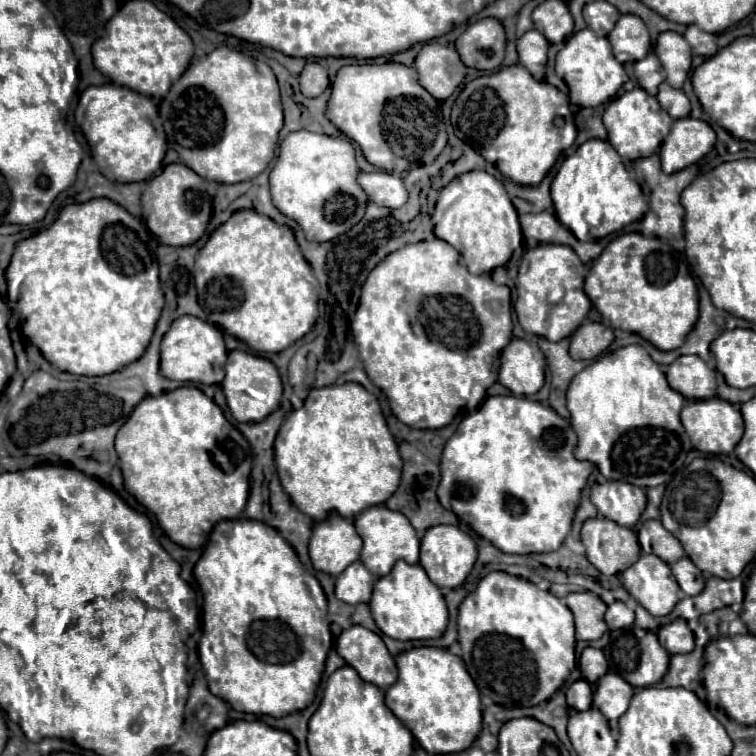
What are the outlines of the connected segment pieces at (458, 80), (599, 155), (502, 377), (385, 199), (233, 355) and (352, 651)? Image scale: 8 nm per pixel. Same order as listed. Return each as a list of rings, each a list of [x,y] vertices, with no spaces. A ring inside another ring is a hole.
[[[439,43],[423,45],[413,67],[419,73],[419,83],[437,101],[451,97],[463,83],[467,71],[455,47],[445,47]]]
[[[601,139],[585,141],[571,157],[563,161],[551,183],[551,199],[559,221],[567,225],[579,241],[607,237],[625,225],[639,221],[647,211],[647,201],[641,187],[630,176],[611,143]]]
[[[513,337],[501,353],[499,383],[515,395],[533,395],[545,381],[545,357],[541,349],[525,339]]]
[[[375,171],[375,173],[359,173],[359,185],[369,195],[369,201],[397,209],[407,203],[407,189],[403,185],[403,179],[399,175],[391,175],[387,171]]]
[[[231,351],[225,365],[223,393],[227,397],[231,415],[241,423],[249,423],[249,421],[263,421],[279,407],[283,385],[281,385],[277,367],[269,359],[255,357],[245,351]]]
[[[353,625],[339,635],[337,653],[359,673],[359,677],[363,677],[363,681],[381,689],[397,681],[395,659],[387,651],[383,639],[361,625]]]

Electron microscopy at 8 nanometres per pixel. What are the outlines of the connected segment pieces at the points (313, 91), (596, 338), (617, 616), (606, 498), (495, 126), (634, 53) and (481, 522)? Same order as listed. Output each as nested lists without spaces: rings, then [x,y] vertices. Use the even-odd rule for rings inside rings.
[[[307,63],[299,75],[299,83],[305,97],[319,97],[329,87],[327,69],[323,69],[319,63]]]
[[[583,323],[571,335],[571,357],[573,359],[595,359],[613,341],[613,331],[601,323]]]
[[[615,601],[613,605],[607,607],[605,613],[605,621],[609,625],[609,629],[623,629],[623,627],[631,627],[635,621],[635,613],[633,609],[629,609],[623,601]]]
[[[607,481],[603,485],[591,487],[591,503],[603,517],[623,527],[633,527],[645,511],[647,497],[645,491],[635,485],[627,485],[623,481]]]
[[[511,65],[467,83],[453,105],[451,123],[455,135],[495,163],[505,177],[517,185],[539,185],[559,153],[577,137],[569,105],[568,96],[557,87],[535,81],[523,65]]]
[[[621,15],[615,29],[607,35],[613,55],[619,63],[627,61],[639,61],[643,59],[651,49],[649,31],[641,17],[637,15]]]
[[[513,395],[487,397],[475,413],[461,421],[453,437],[445,443],[437,497],[445,509],[457,513],[457,517],[469,523],[477,535],[491,541],[505,553],[557,551],[571,531],[581,489],[591,475],[591,463],[575,459],[575,445],[577,435],[571,423],[563,417],[559,419],[553,409]]]

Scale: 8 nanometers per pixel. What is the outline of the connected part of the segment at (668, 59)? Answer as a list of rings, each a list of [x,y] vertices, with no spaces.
[[[673,31],[661,33],[655,43],[655,55],[663,65],[667,83],[681,89],[691,69],[691,47],[687,45],[685,37]]]

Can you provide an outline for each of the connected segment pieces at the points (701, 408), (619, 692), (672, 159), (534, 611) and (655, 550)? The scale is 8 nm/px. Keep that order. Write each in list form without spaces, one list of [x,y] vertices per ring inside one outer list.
[[[713,397],[711,401],[689,401],[681,411],[681,423],[695,449],[711,455],[727,455],[743,437],[743,417],[737,405]]]
[[[607,673],[595,683],[593,693],[593,705],[607,717],[607,719],[619,719],[633,697],[633,687],[623,681],[617,673]]]
[[[693,117],[677,119],[661,145],[661,165],[665,173],[677,173],[701,157],[705,157],[717,137],[715,131],[705,123]]]
[[[493,571],[459,605],[459,645],[463,661],[479,691],[503,707],[535,707],[547,701],[577,666],[574,616],[563,599],[541,591],[527,579]]]
[[[659,519],[644,522],[638,530],[638,540],[644,553],[655,554],[669,565],[685,555],[681,541],[673,533],[667,533]]]

